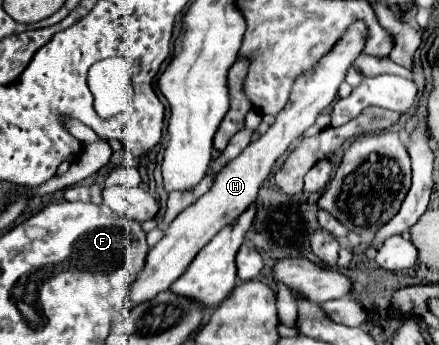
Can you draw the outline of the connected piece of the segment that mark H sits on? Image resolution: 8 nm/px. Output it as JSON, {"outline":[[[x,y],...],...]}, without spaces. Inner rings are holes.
{"outline":[[[354,22],[348,28],[348,32],[342,36],[342,40],[312,70],[308,70],[306,74],[302,74],[296,80],[292,94],[290,94],[290,100],[288,100],[286,108],[276,116],[274,126],[270,126],[268,132],[262,134],[258,140],[250,142],[240,156],[230,160],[214,176],[210,190],[172,220],[172,224],[164,232],[164,238],[148,252],[146,266],[144,266],[142,274],[138,276],[136,282],[130,284],[128,308],[136,306],[140,302],[152,300],[158,292],[168,290],[168,286],[184,274],[184,270],[194,260],[194,256],[200,252],[200,248],[206,242],[210,242],[224,226],[234,224],[234,220],[238,220],[238,216],[242,212],[246,212],[246,208],[250,208],[256,202],[258,188],[268,178],[270,168],[276,162],[276,158],[282,156],[288,150],[290,142],[300,138],[302,132],[314,124],[316,116],[336,100],[338,86],[344,82],[346,70],[352,64],[352,60],[356,60],[360,56],[360,50],[364,48],[364,42],[366,42],[366,36],[368,36],[366,24]]]}

